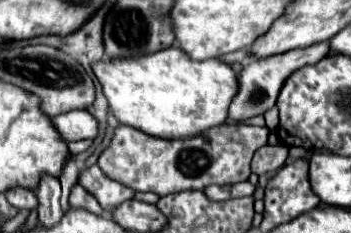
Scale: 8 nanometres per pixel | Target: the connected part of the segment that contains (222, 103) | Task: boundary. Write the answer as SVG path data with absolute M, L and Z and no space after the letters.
M175 46L137 58L99 60L91 68L109 102L109 112L119 124L157 138L185 138L223 124L237 92L237 76L231 66L217 58L193 62Z

